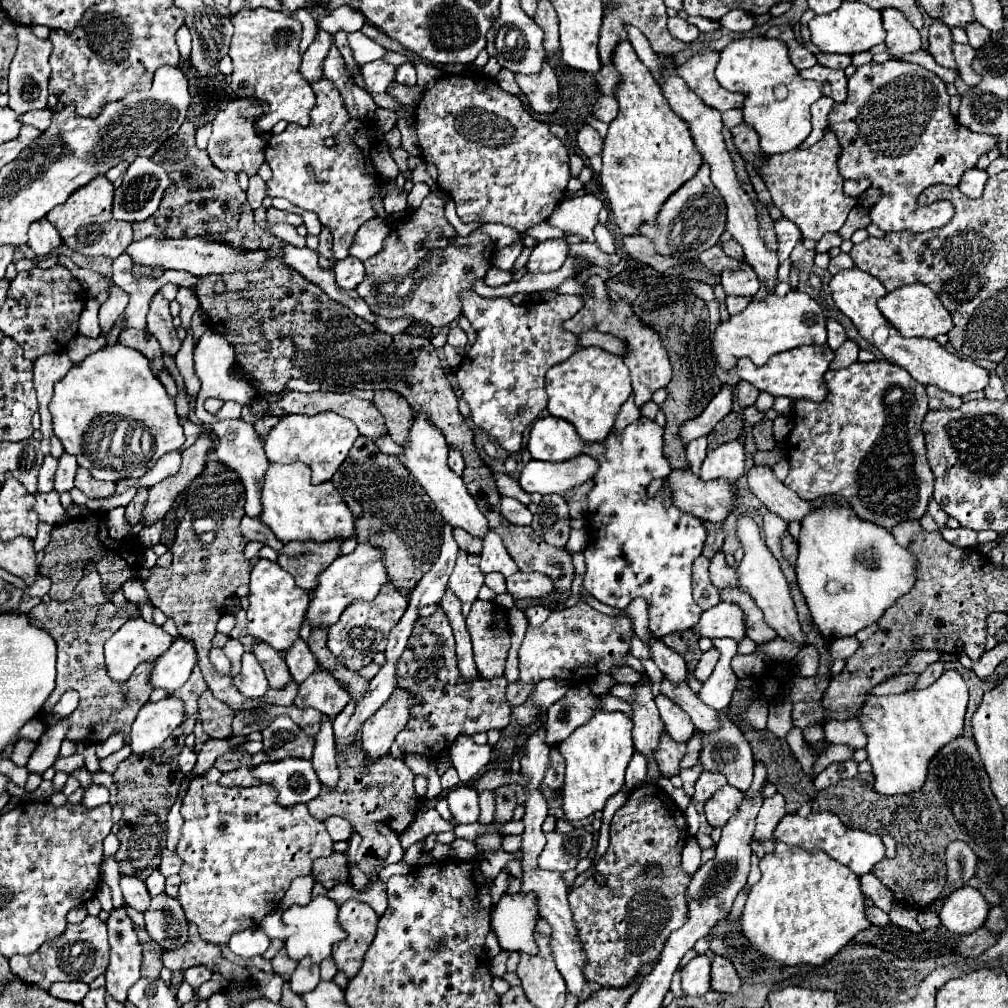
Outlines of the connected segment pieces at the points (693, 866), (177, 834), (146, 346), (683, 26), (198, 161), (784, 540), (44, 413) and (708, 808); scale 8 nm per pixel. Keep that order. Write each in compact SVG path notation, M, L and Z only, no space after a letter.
M689 840L683 848L683 858L681 858L681 870L685 874L695 874L697 868L701 866L701 848L697 844L697 840Z
M183 792L179 794L177 802L171 806L169 816L167 816L167 848L175 850L181 838L181 826L183 826L183 816L181 816L181 800L183 800Z
M123 330L119 334L119 342L123 346L129 346L129 348L135 348L139 350L141 354L145 354L151 364L153 364L153 374L157 376L165 366L163 366L163 356L161 356L161 348L159 348L159 342L155 340L155 336L151 336L147 330Z
M679 16L667 20L667 30L673 38L677 38L681 42L693 42L699 36L699 30L695 26L691 26L687 20L681 20Z
M185 120L177 134L173 134L163 146L151 156L153 162L161 164L171 178L171 186L165 190L159 212L155 212L145 226L133 226L133 240L143 240L147 236L155 238L183 238L199 236L199 232L219 232L223 242L233 248L265 248L279 250L279 238L261 230L253 220L253 210L247 204L247 196L237 182L237 174L219 170L205 150L195 146L195 124Z
M785 532L781 536L781 552L785 556L785 560L789 562L791 568L795 568L795 560L797 560L797 542L793 540L793 536L789 532Z
M65 352L59 354L45 354L35 360L33 370L33 384L39 400L39 414L41 414L41 452L44 455L50 454L50 438L53 436L51 428L51 414L49 414L49 402L53 396L53 384L55 380L61 380L73 362L67 358Z
M723 786L719 788L707 802L705 802L705 816L707 822L713 828L723 828L723 824L727 824L727 820L733 816L735 808L739 806L739 800L743 798L743 792L733 788L733 786Z

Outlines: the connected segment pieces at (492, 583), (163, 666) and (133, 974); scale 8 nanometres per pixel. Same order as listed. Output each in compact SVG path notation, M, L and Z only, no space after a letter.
M491 572L491 574L485 574L485 584L495 592L495 594L501 594L505 592L505 578L497 572Z
M177 638L171 648L159 656L159 660L155 660L153 670L149 674L149 684L153 690L167 690L169 694L173 694L177 688L181 688L189 674L191 668L197 664L197 656L195 656L195 648L189 640L185 638Z
M113 908L107 920L111 958L105 972L107 992L117 1000L127 1000L127 990L141 978L141 944L133 926L133 920L127 914L127 908Z

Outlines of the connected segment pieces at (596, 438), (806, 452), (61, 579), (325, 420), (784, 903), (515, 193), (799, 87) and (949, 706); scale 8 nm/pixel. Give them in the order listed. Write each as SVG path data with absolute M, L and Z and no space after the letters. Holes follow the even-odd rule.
M595 346L579 348L571 358L553 366L545 376L545 388L549 394L549 414L571 422L585 442L603 442L611 432L621 406L631 396L629 370L623 358Z
M887 360L881 362L855 362L851 368L825 372L825 386L829 394L823 402L795 400L791 414L793 430L787 442L789 474L785 486L797 492L805 500L817 500L835 496L845 500L853 512L867 522L881 528L893 528L907 520L921 520L927 512L929 498L933 494L933 474L929 470L925 442L923 442L923 418L929 412L925 386L919 384L909 372ZM893 388L903 390L903 398L887 398Z
M107 514L87 516L81 522L63 522L57 524L51 530L51 540L43 550L43 560L39 566L39 572L47 578L51 578L53 586L49 590L51 598L57 600L71 600L73 588L77 586L77 578L81 576L81 566L87 558L97 558L97 572L103 582L103 594L109 598L111 592L119 590L127 580L137 578L137 572L143 568L141 558L145 554L143 544L139 538L129 536L125 540L113 540L109 538L107 528Z
M319 412L315 416L305 414L289 414L279 420L279 424L265 438L265 454L271 462L287 462L301 460L313 472L313 484L331 480L337 468L347 458L351 446L355 444L359 430L355 424L335 412Z
M775 844L775 852L765 854L759 868L761 880L751 886L741 914L741 934L763 960L783 966L819 966L871 926L865 918L859 878L825 852L809 854Z
M467 72L467 74L449 74L449 76L443 76L435 82L433 88L427 88L423 92L423 98L419 100L419 104L415 106L415 130L417 130L417 142L419 142L419 148L421 148L421 158L425 162L431 162L435 168L437 168L437 186L439 190L447 192L455 204L457 204L457 216L463 220L463 222L495 222L495 224L505 224L505 226L511 226L515 228L519 234L525 234L531 226L535 224L541 224L549 218L549 214L555 210L555 206L563 200L563 194L565 194L565 188L567 188L567 182L571 178L571 170L569 170L569 154L567 154L567 148L565 144L553 136L549 132L549 126L545 122L539 122L535 120L525 108L523 108L523 102L505 92L495 80L491 78L485 78L483 74L479 72Z
M769 38L733 40L725 50L721 50L715 76L723 88L745 94L743 122L753 126L759 134L759 146L767 156L795 150L809 136L809 108L821 98L821 90L815 82L799 78L797 68L791 66L787 46L783 42Z
M945 670L939 680L923 690L907 690L891 696L869 696L859 710L859 724L867 734L867 760L875 776L875 792L903 794L919 788L927 778L929 760L943 744L963 734L967 708L967 684L957 670Z

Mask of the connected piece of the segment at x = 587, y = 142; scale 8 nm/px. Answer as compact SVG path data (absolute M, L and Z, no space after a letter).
M585 124L585 126L577 132L577 146L579 146L579 150L581 150L587 158L591 158L593 154L599 154L599 152L601 152L603 140L601 140L601 136L597 134L597 130L595 130L593 126Z

